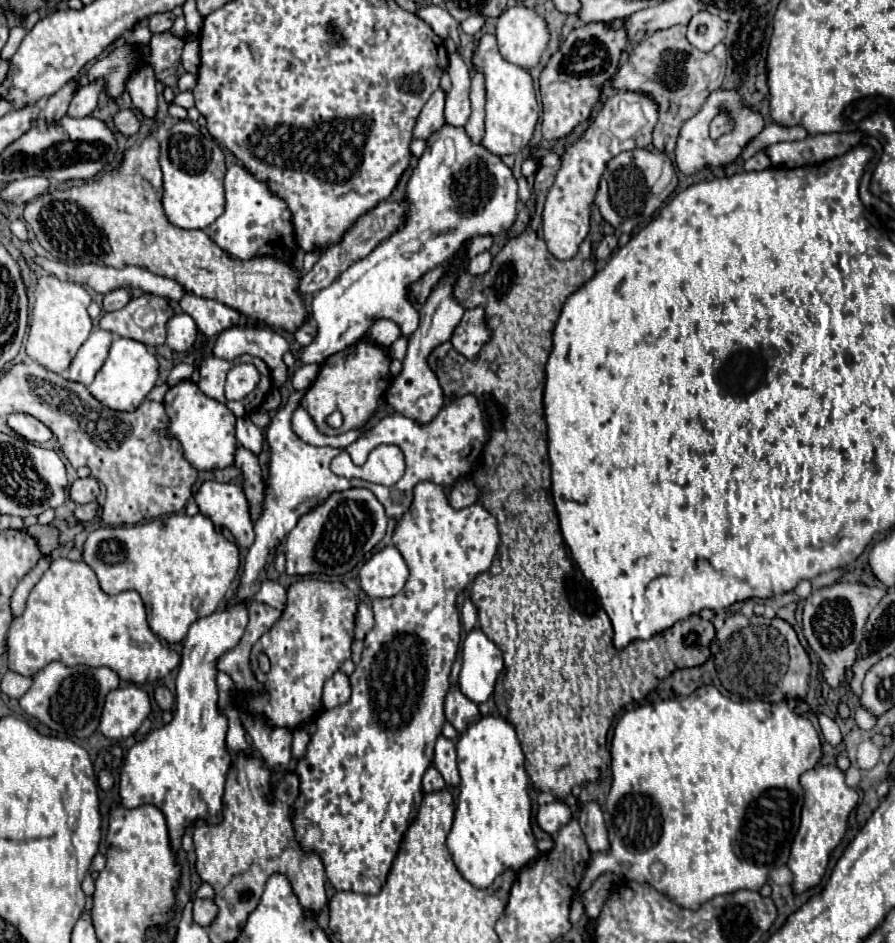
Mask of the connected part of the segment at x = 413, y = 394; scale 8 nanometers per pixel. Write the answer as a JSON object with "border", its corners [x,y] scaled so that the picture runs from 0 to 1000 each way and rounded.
{"border":[[[496,288],[494,295],[489,297],[489,301],[483,305],[476,322],[469,327],[469,346],[456,363],[456,373],[454,373],[454,380],[451,380],[451,392],[445,401],[440,401],[438,409],[431,416],[431,426],[438,428],[438,433],[442,437],[447,437],[456,443],[463,443],[465,448],[472,448],[472,450],[480,448],[496,428],[496,418],[494,418],[494,411],[489,407],[487,397],[478,388],[478,378],[483,375],[483,371],[487,367],[503,361],[507,348],[516,339],[518,327],[507,316],[509,297],[512,297],[512,291],[507,293],[507,291]]]}

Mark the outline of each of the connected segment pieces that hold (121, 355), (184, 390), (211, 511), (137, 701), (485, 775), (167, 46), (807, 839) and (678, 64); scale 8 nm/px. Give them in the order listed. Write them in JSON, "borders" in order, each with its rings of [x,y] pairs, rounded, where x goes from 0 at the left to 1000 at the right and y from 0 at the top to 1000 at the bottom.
{"borders":[[[[130,358],[123,367],[123,375],[107,397],[105,405],[98,409],[101,418],[118,433],[132,437],[150,437],[165,420],[177,401],[177,384],[172,373],[168,373],[161,365],[145,358]]],[[[203,403],[197,409],[190,409],[183,420],[188,452],[185,452],[185,464],[199,467],[206,479],[206,486],[219,496],[219,498],[244,498],[253,496],[261,490],[264,481],[264,462],[261,462],[261,439],[246,431],[246,426],[237,426],[235,422],[228,422],[228,418],[221,414],[221,409],[215,403]]],[[[228,511],[217,526],[217,532],[241,558],[253,558],[268,579],[279,579],[284,575],[284,554],[270,515]]],[[[145,725],[121,734],[112,759],[112,776],[123,785],[147,780],[168,757],[168,740],[161,732]]],[[[541,759],[536,766],[523,770],[523,774],[512,780],[509,797],[516,829],[498,895],[514,927],[527,940],[543,944],[563,923],[579,927],[603,910],[592,874],[592,825],[585,817],[585,800],[577,774],[563,761]]],[[[190,34],[172,36],[168,45],[168,59],[163,62],[163,66],[172,72],[174,83],[185,91],[192,91],[194,98],[199,98],[194,74],[201,66],[203,49],[206,49],[206,40],[197,40]]],[[[912,812],[896,821],[894,831],[901,838],[898,840],[901,848],[898,848],[894,878],[885,893],[883,910],[878,916],[887,927],[887,933],[885,933],[887,948],[896,948],[918,935],[918,929],[923,927],[923,920],[925,920],[927,906],[941,893],[947,880],[950,863],[959,855],[959,840],[945,834],[943,821],[939,819],[936,812]]],[[[758,25],[758,28],[744,30],[744,32],[735,32],[735,34],[726,36],[724,40],[720,40],[704,55],[702,66],[695,68],[688,74],[688,78],[684,83],[684,93],[715,98],[715,100],[726,102],[733,108],[735,131],[731,134],[731,140],[728,140],[731,142],[728,153],[735,161],[749,163],[755,155],[758,138],[762,136],[762,121],[758,121],[758,125],[755,125],[755,117],[751,117],[751,115],[758,112],[758,119],[762,119],[760,115],[769,112],[769,117],[764,117],[766,119],[764,125],[775,123],[778,112],[782,117],[787,106],[793,102],[793,98],[798,98],[807,91],[809,72],[811,72],[811,51],[809,51],[809,47],[800,49],[793,55],[782,55],[769,45],[766,28]]]]}

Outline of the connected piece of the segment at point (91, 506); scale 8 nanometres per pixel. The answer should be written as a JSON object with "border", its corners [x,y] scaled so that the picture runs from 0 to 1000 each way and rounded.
{"border":[[[98,532],[98,534],[87,534],[85,541],[83,541],[83,549],[87,554],[98,554],[103,551],[107,545],[107,534],[105,532]]]}

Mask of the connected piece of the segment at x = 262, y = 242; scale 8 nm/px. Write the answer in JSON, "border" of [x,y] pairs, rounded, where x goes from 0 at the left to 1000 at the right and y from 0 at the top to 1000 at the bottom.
{"border":[[[259,174],[250,191],[253,223],[230,244],[237,257],[241,257],[261,276],[282,276],[286,271],[304,271],[313,278],[324,278],[331,265],[331,248],[322,216],[308,208],[295,191],[284,189],[270,174]]]}

